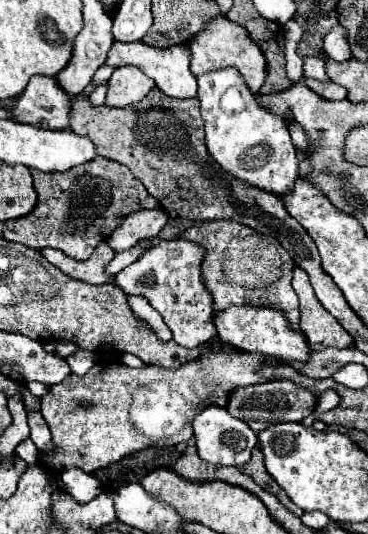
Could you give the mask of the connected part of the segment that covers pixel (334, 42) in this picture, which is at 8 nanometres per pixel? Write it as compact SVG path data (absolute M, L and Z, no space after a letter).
M341 24L333 26L331 32L325 36L325 44L323 50L327 52L327 56L331 56L337 62L343 62L347 58L351 58L351 50L349 50L349 42L347 42L347 34L343 30Z

